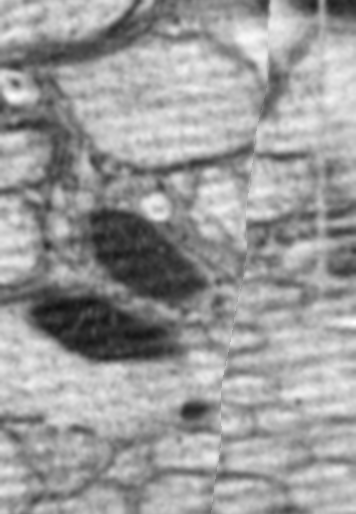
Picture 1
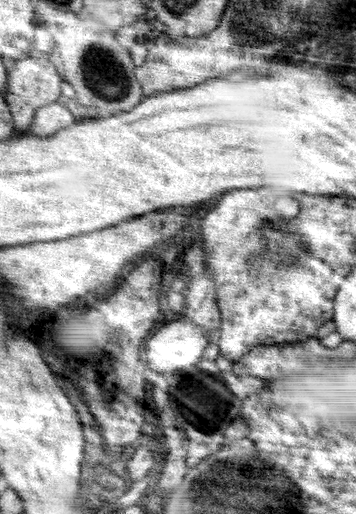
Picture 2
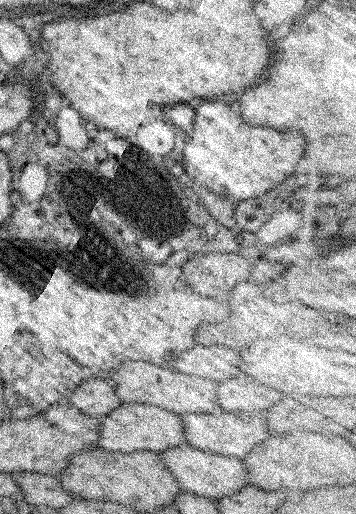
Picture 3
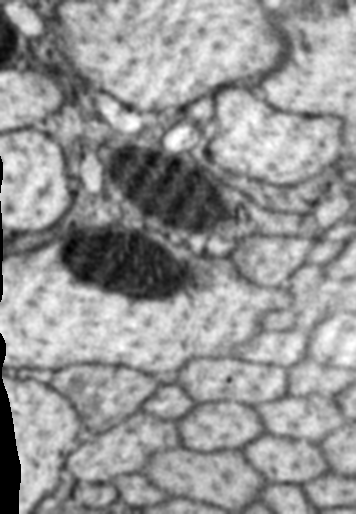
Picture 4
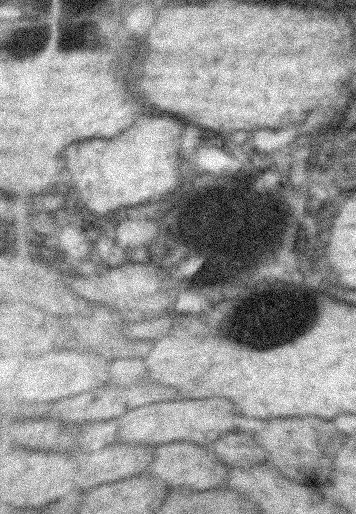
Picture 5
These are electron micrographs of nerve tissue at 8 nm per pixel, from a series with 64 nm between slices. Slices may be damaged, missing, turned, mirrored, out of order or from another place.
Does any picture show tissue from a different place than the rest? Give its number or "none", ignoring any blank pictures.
2

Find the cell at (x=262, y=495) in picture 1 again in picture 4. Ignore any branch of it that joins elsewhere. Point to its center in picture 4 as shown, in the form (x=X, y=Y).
(x=277, y=459)

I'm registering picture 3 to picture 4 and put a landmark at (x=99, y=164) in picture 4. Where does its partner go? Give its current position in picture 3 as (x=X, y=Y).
(x=36, y=177)

